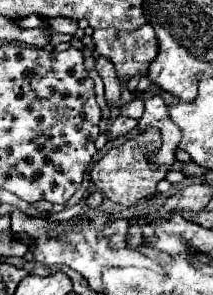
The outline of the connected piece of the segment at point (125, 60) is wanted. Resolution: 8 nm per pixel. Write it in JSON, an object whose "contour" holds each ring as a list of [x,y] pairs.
{"contour":[[[143,25],[133,33],[121,33],[117,29],[97,29],[93,33],[93,41],[95,51],[113,61],[119,85],[137,75],[145,77],[159,51],[159,43],[151,25]]]}

